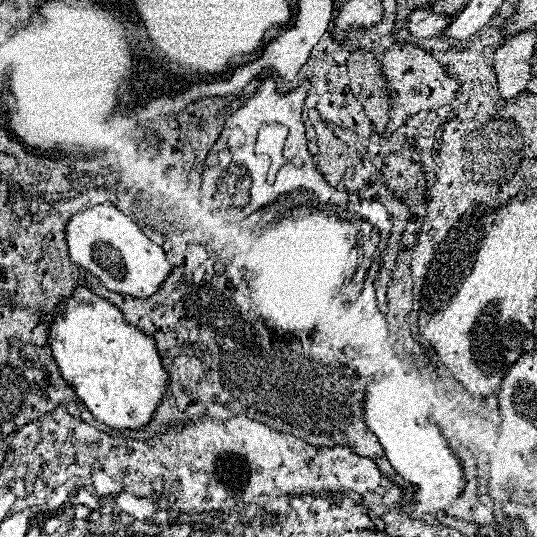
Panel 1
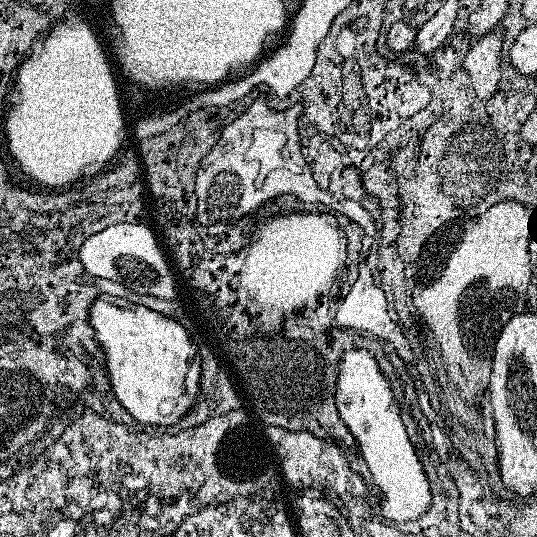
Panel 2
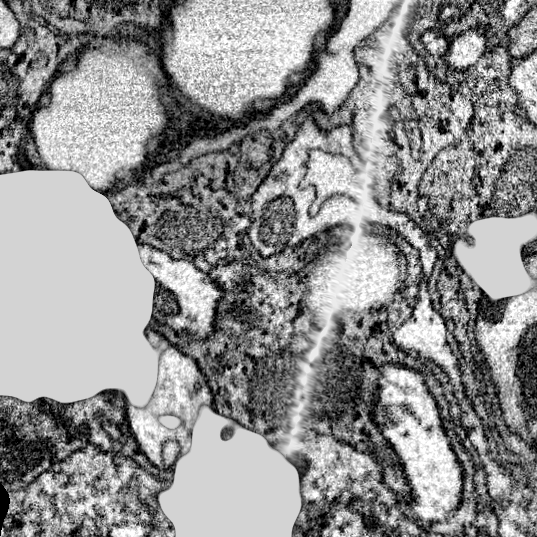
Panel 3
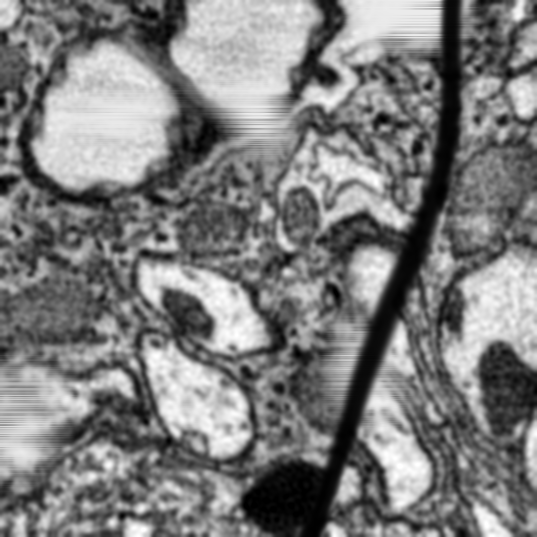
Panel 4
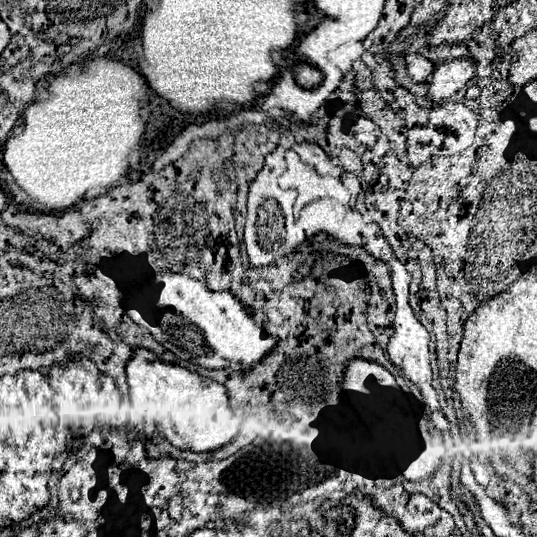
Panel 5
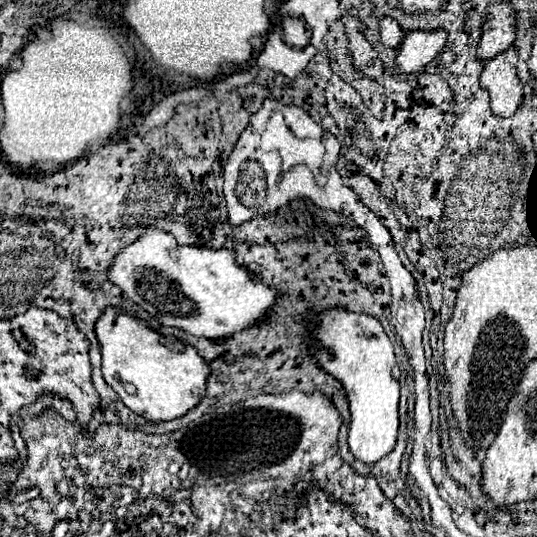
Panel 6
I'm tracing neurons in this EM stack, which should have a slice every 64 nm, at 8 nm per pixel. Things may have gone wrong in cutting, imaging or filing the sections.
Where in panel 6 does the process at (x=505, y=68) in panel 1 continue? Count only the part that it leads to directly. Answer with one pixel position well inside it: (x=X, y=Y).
(x=499, y=77)

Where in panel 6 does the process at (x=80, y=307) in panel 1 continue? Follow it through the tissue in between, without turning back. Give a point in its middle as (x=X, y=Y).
(x=169, y=381)

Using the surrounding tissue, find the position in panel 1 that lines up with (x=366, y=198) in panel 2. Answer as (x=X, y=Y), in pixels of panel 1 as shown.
(x=381, y=200)

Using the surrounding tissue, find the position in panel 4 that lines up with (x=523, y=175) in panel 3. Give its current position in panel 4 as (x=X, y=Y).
(x=500, y=156)

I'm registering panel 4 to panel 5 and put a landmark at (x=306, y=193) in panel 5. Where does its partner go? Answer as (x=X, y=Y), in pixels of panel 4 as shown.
(x=338, y=183)

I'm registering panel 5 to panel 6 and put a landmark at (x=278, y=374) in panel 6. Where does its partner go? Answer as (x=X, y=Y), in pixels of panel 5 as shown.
(x=296, y=409)

